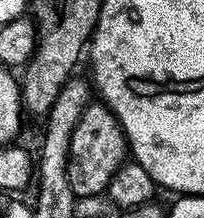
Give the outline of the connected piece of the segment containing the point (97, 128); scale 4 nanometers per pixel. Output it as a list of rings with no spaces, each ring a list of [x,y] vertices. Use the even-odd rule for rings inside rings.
[[[91,102],[84,110],[70,143],[70,165],[66,174],[70,178],[70,189],[74,191],[75,197],[105,193],[112,174],[116,174],[118,167],[127,163],[127,160],[126,135],[122,133],[114,111],[101,102]]]

